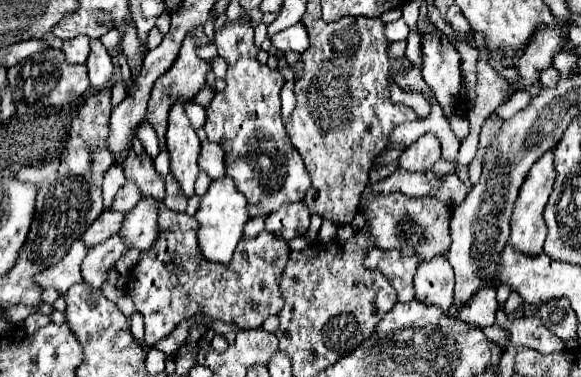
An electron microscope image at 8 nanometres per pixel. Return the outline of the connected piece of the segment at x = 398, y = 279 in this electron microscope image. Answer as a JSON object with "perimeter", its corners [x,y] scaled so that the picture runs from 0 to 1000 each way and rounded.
{"perimeter":[[[642,658],[637,674],[630,679],[630,711],[651,711],[657,727],[664,727],[675,748],[675,759],[685,775],[688,801],[702,801],[713,790],[713,727],[723,700],[723,684],[713,674],[706,684],[692,679],[692,663],[657,663],[657,658]]]}

